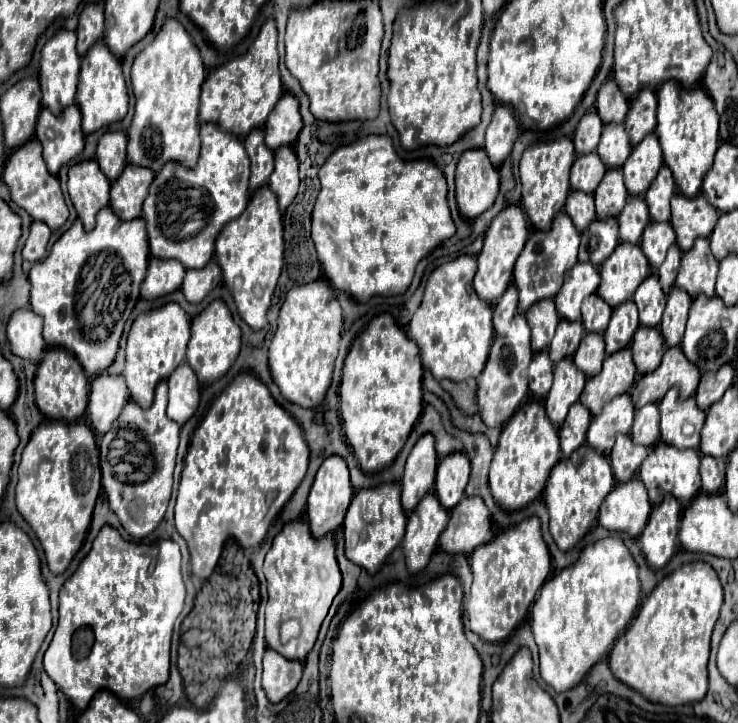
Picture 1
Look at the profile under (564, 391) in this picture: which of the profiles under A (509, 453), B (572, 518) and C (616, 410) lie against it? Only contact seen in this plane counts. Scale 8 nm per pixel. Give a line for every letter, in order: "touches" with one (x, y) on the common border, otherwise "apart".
A: touches (547, 415)
B: apart
C: apart

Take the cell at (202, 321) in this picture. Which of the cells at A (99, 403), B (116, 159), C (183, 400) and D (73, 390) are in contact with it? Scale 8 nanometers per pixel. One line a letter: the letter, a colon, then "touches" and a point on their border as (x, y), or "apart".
A: apart
B: apart
C: touches (193, 371)
D: apart

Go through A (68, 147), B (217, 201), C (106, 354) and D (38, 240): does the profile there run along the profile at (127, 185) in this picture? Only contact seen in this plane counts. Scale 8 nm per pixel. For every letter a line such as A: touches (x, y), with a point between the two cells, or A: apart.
A: apart
B: touches (147, 195)
C: touches (120, 218)
D: apart

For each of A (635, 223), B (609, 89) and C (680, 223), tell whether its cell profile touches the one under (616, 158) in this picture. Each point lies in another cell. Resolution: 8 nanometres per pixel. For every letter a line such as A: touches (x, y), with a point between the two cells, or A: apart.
A: apart
B: touches (613, 123)
C: apart

